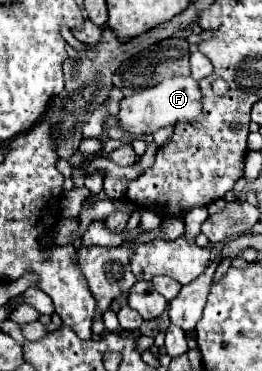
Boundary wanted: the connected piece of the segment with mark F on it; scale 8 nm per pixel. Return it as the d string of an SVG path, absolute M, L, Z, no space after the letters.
M176 76L176 78L166 78L162 80L158 86L148 88L148 90L138 90L132 96L124 98L120 102L120 110L118 110L118 126L134 136L144 136L144 134L152 134L158 128L164 128L166 124L176 124L178 120L194 120L198 116L198 112L202 112L202 104L200 104L200 88L198 82L190 76Z

